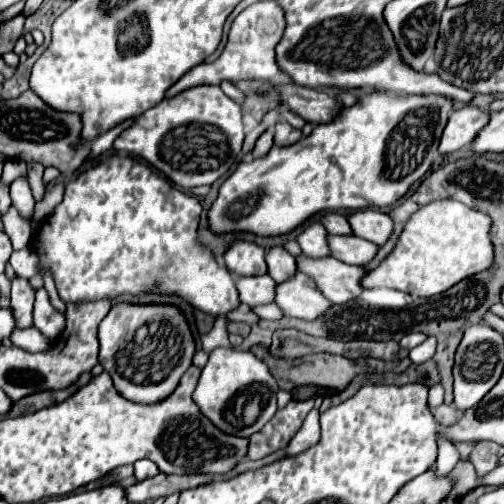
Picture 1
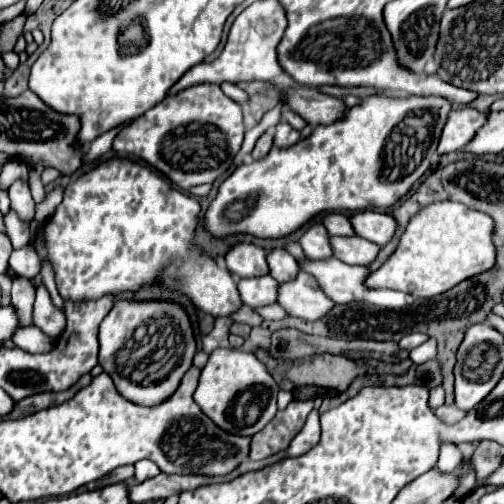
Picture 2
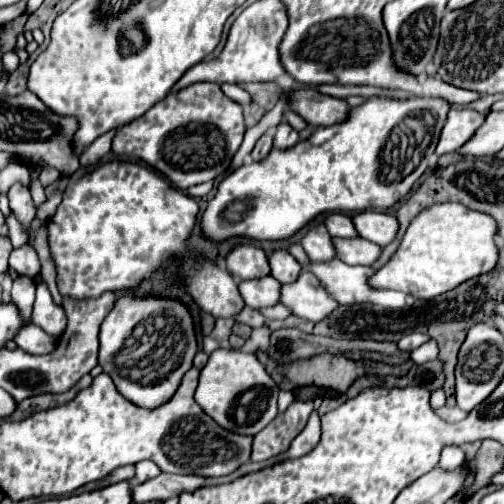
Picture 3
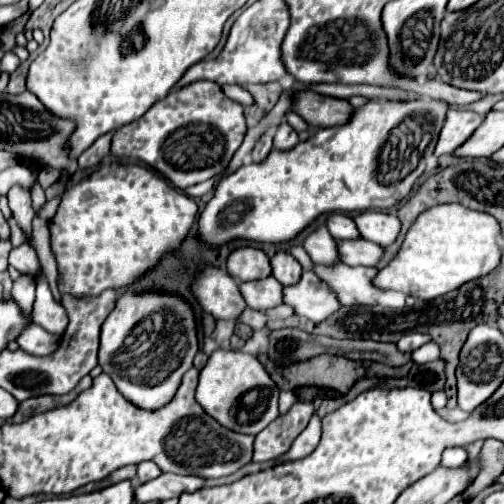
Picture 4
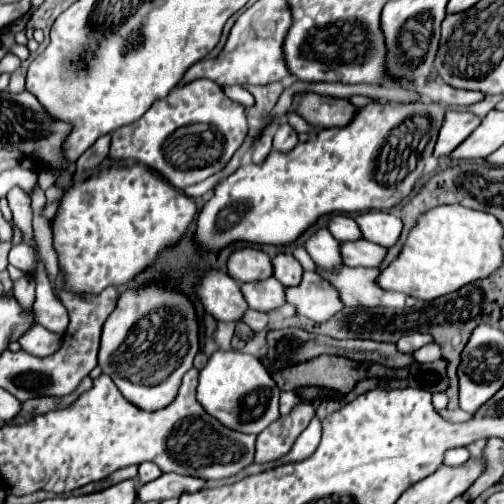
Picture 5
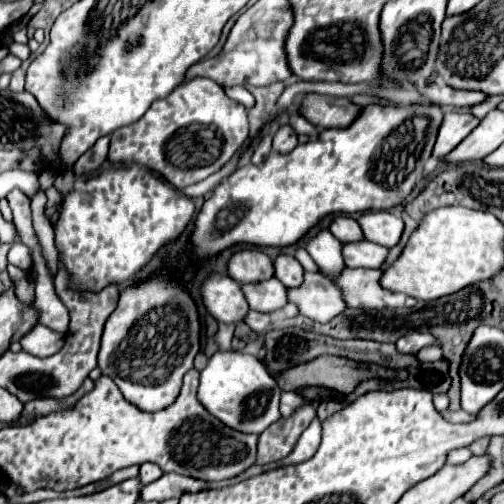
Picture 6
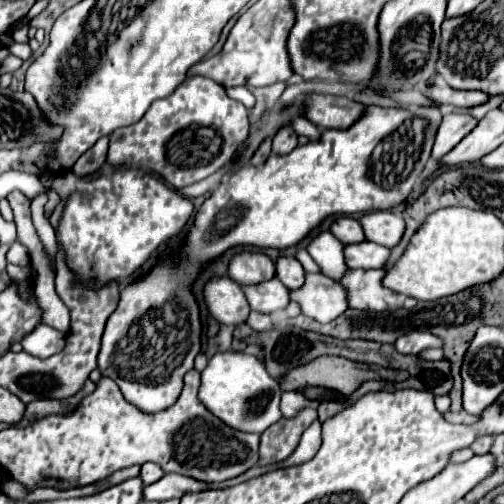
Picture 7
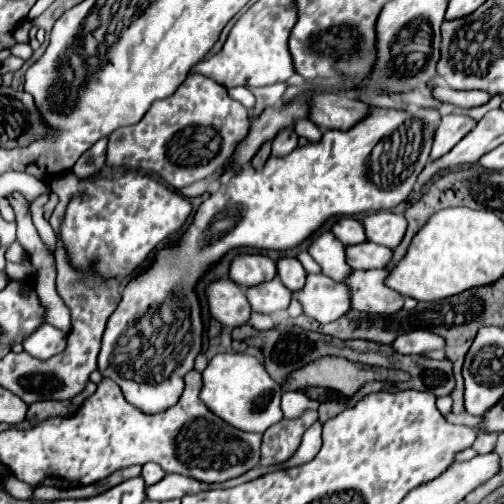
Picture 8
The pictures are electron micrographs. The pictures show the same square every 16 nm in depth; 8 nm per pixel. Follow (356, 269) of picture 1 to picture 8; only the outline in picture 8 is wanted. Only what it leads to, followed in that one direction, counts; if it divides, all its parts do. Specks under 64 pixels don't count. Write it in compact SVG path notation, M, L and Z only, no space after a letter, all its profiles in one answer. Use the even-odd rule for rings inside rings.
M352 270L342 282L350 290L350 306L368 314L398 312L402 302L384 284L384 276L388 276L388 270ZM390 298L396 298L396 302L390 302Z

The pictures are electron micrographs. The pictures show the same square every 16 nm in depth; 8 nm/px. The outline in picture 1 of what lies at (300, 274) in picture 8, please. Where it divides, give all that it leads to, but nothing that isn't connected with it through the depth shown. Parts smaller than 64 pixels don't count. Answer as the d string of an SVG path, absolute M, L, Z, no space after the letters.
M274 246L266 254L266 264L268 264L268 274L280 284L296 274L296 260L290 256L282 246Z

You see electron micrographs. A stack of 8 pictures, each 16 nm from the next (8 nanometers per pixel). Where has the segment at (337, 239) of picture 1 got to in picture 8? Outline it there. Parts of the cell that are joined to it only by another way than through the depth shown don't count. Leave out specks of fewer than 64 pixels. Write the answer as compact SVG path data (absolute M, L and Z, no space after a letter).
M372 242L346 246L346 260L348 260L348 266L354 270L356 268L362 268L362 270L386 268L390 256L392 256L390 248L384 248L380 244L372 244Z

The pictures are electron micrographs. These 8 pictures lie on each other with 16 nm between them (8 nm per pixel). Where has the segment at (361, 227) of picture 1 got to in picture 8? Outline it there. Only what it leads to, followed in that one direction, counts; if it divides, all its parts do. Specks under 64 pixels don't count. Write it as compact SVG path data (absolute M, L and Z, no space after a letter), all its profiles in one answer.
M374 212L374 214L366 214L362 220L366 238L370 242L382 244L386 248L396 248L406 232L406 220L402 214L394 214L394 212Z

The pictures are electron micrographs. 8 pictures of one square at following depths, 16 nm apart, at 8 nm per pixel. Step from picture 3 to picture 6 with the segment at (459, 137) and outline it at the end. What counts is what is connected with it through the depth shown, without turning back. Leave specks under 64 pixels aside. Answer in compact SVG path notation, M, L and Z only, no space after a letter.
M448 112L440 126L432 156L442 158L448 152L452 152L458 146L458 142L462 142L478 124L480 124L480 118L476 118L470 112Z

